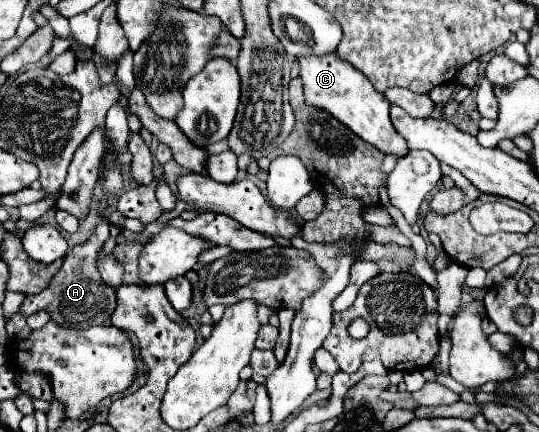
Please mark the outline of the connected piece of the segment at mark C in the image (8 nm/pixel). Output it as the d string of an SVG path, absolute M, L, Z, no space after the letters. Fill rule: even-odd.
M336 53L324 55L324 57L300 57L296 63L300 65L300 77L304 81L306 103L326 109L340 123L344 123L350 131L354 131L360 139L374 145L386 155L390 153L400 159L410 151L406 141L398 135L398 131L394 129L390 121L388 99L382 93L378 93L360 71L354 71L350 63L340 61Z

